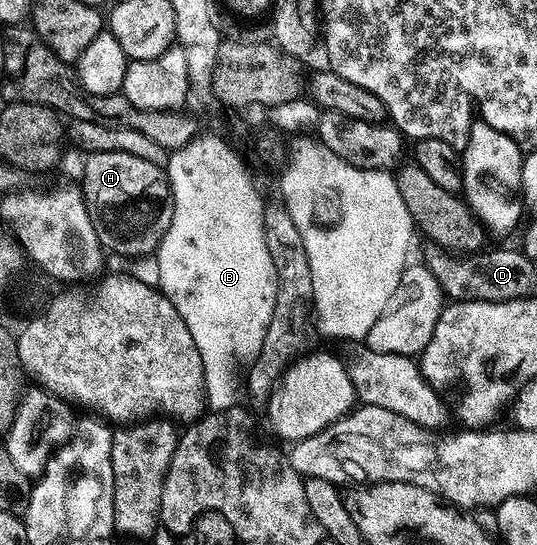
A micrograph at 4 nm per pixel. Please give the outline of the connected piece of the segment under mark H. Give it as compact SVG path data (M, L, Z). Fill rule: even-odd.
M129 152L87 153L86 163L82 166L82 182L80 189L86 207L90 213L92 224L96 228L98 243L103 251L119 254L122 258L146 258L157 251L160 240L164 240L164 232L168 232L170 221L174 215L174 201L170 195L170 180L161 165L154 163L153 157L143 158Z

